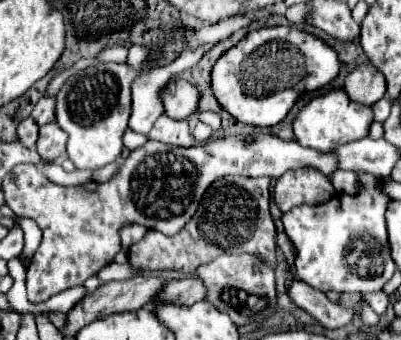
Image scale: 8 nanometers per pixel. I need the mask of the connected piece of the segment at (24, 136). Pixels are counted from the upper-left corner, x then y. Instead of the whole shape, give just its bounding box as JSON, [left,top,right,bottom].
[18,118,38,148]

